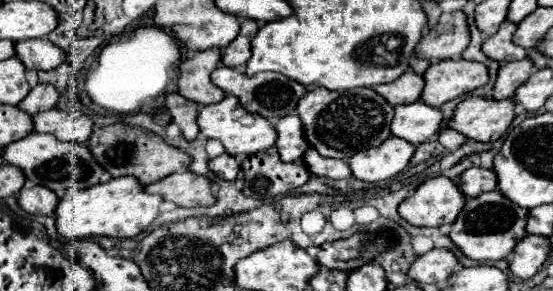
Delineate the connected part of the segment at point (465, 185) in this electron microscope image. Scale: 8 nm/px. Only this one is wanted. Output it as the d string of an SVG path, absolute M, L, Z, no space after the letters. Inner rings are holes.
M472 167L466 173L462 173L462 181L458 183L462 193L466 197L476 197L480 193L492 191L498 185L498 177L492 169L482 169L482 167Z

